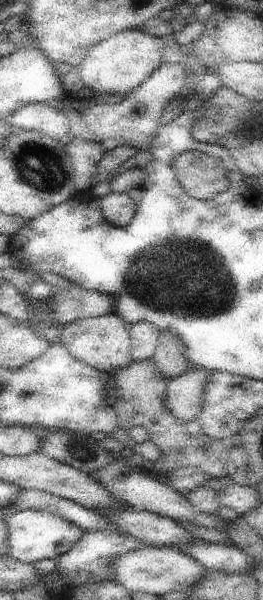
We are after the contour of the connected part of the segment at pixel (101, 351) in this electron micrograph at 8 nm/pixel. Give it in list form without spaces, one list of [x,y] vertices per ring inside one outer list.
[[[106,314],[95,318],[77,319],[66,324],[60,332],[60,343],[70,351],[78,361],[83,361],[90,367],[109,373],[116,368],[124,368],[132,363],[131,325],[122,317]]]

